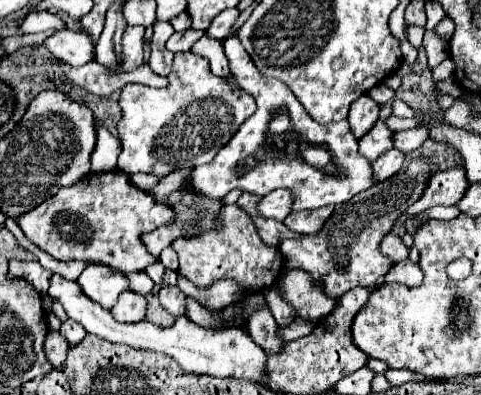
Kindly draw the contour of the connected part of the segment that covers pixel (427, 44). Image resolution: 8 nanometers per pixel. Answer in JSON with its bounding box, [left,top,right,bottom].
[423,31,449,69]

